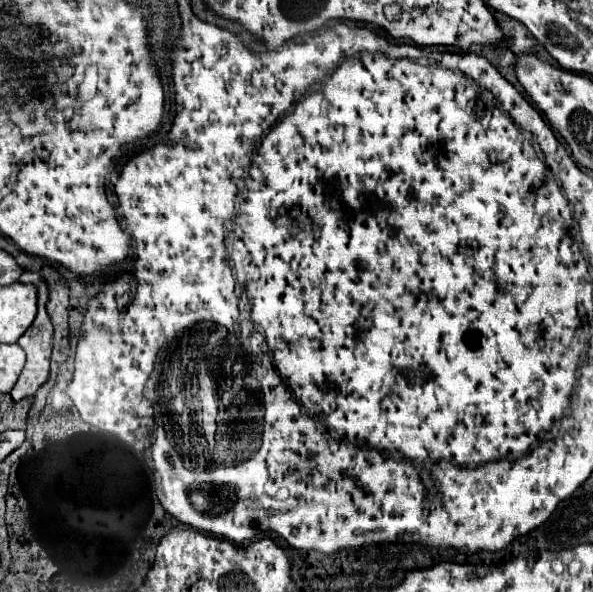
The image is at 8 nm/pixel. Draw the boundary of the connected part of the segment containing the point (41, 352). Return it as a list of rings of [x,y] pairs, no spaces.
[[[26,271],[22,277],[20,277],[22,283],[34,283],[38,287],[38,315],[36,315],[36,321],[30,325],[30,329],[20,337],[18,345],[26,351],[26,365],[24,365],[24,371],[22,375],[18,377],[14,389],[12,389],[12,399],[14,401],[20,401],[20,399],[26,399],[26,397],[32,397],[46,381],[48,381],[48,375],[50,375],[50,353],[52,353],[52,341],[54,341],[54,327],[50,323],[50,317],[46,313],[46,303],[48,303],[48,283],[46,279],[40,275],[40,273],[32,273],[32,271]]]

